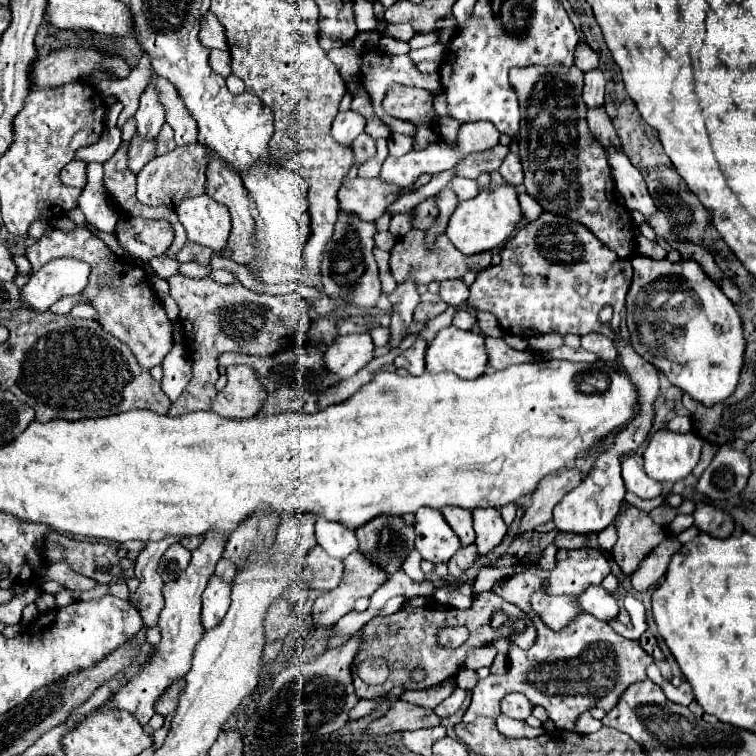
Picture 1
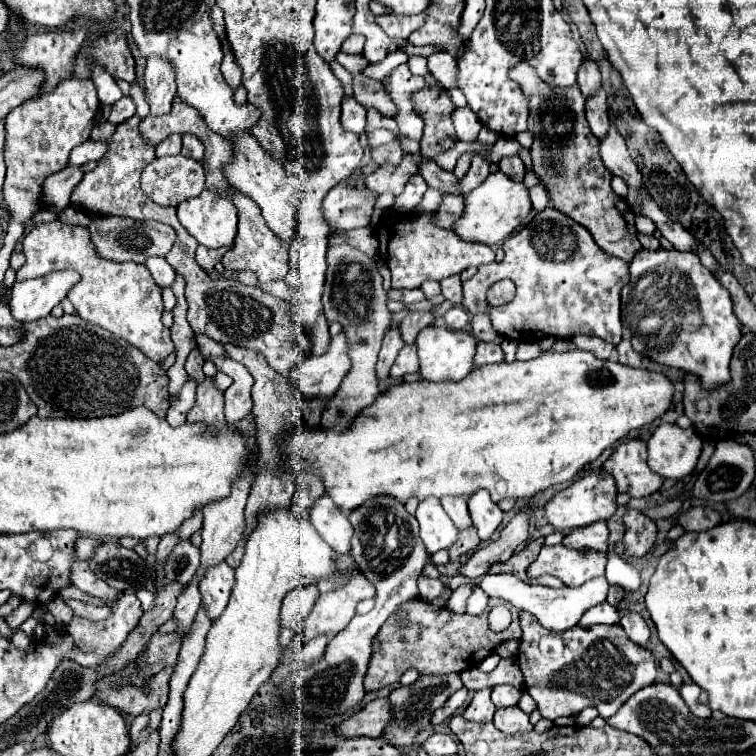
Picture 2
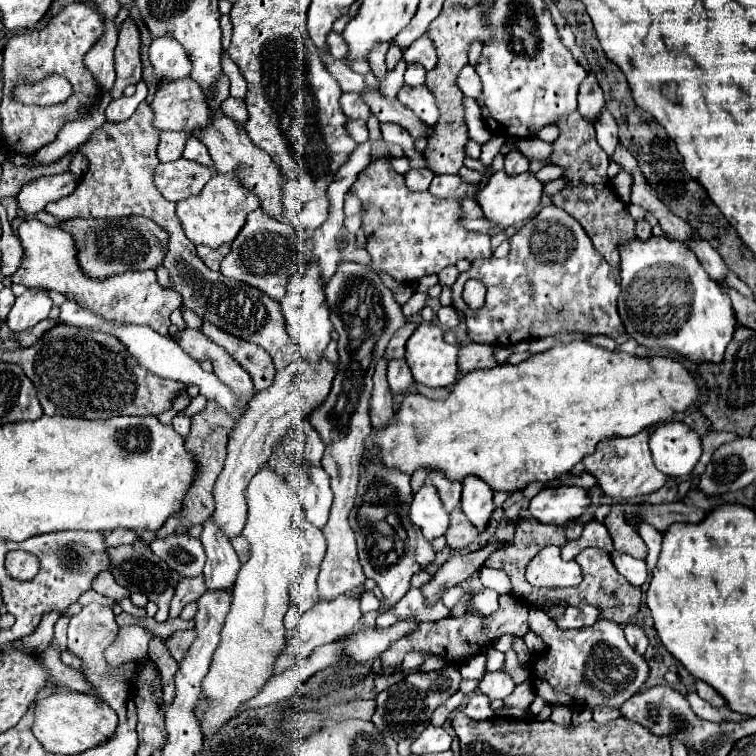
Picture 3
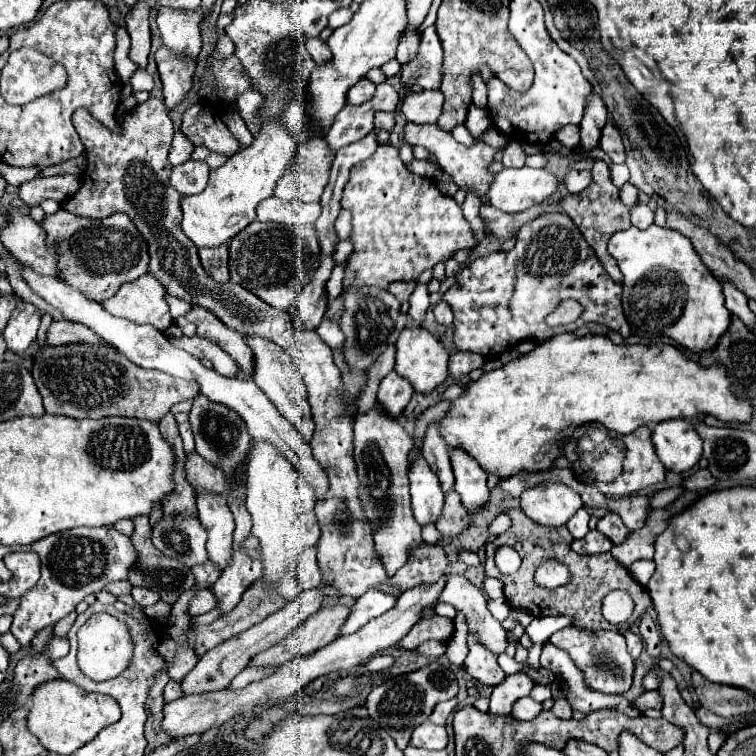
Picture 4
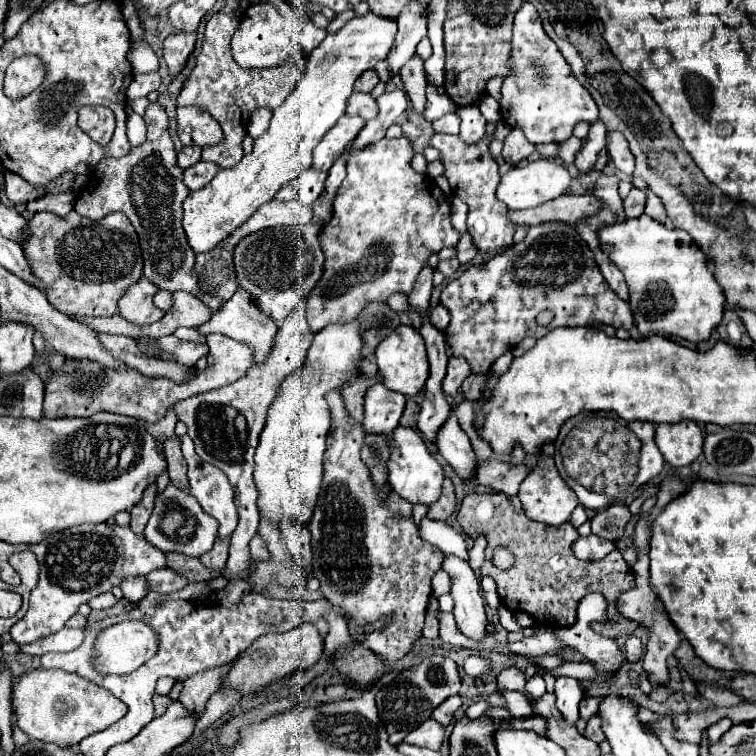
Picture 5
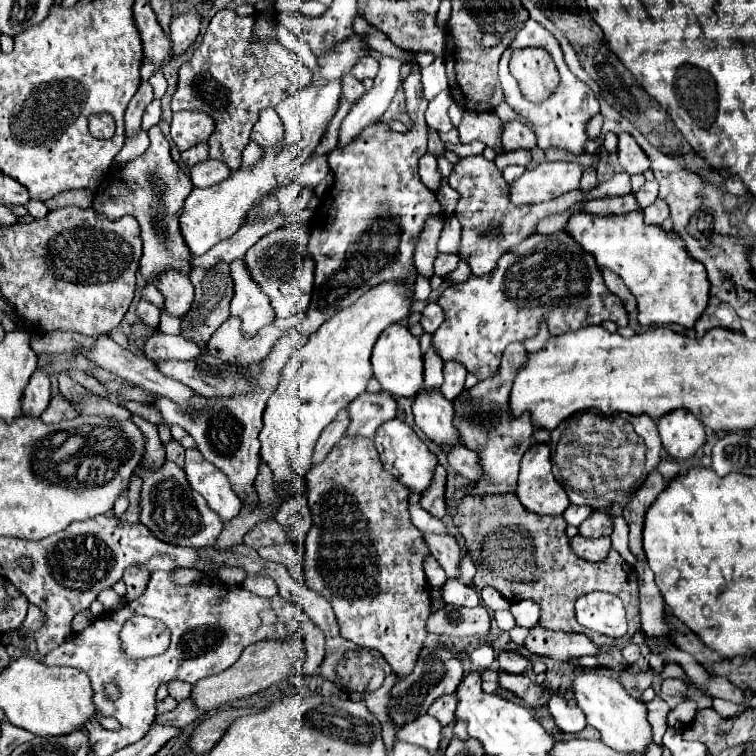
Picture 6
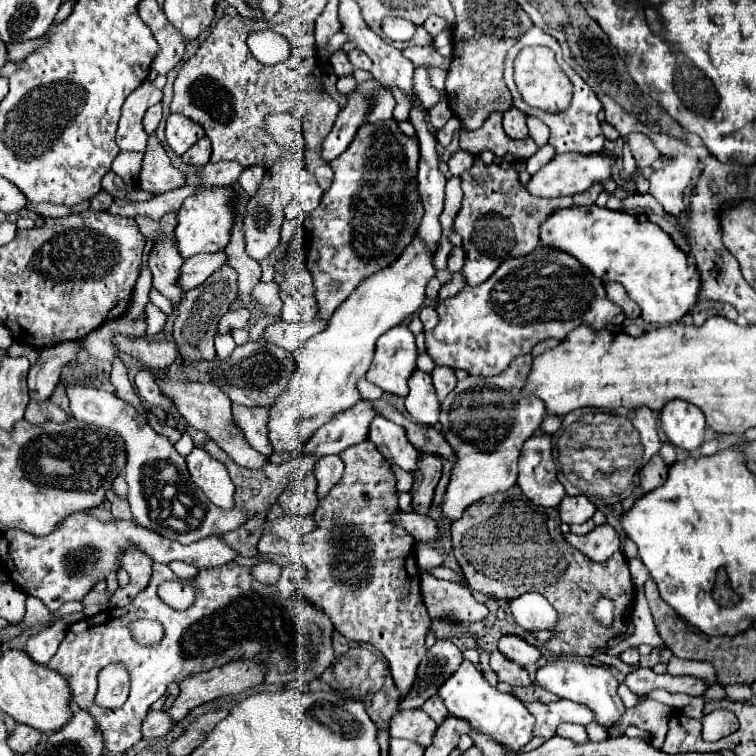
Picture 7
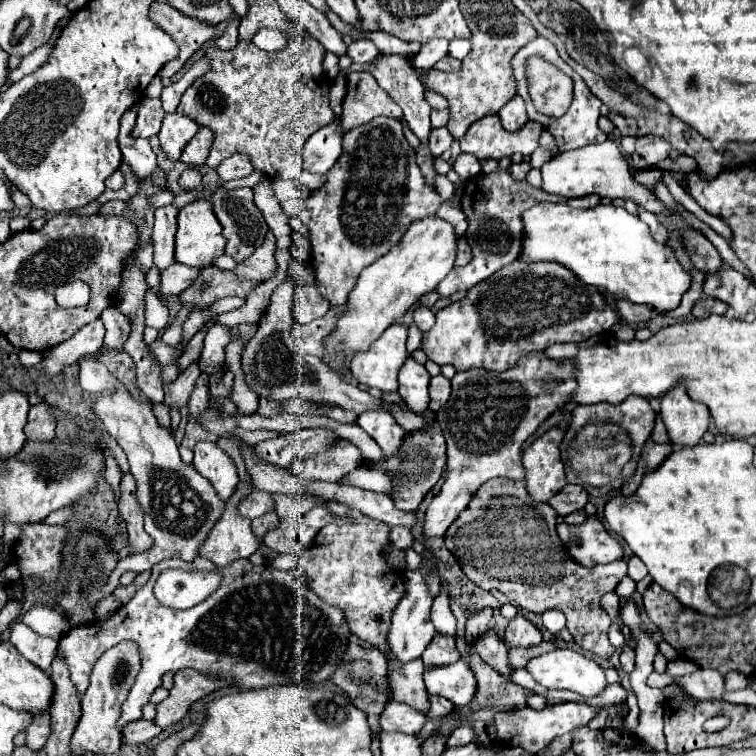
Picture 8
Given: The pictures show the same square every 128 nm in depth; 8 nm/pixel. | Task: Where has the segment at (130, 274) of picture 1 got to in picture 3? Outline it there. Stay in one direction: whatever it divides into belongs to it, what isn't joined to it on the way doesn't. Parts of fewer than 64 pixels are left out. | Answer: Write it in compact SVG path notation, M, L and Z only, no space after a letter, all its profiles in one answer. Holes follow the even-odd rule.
M32 218L22 222L18 228L24 258L20 270L12 276L14 284L22 284L28 288L48 288L60 294L68 294L68 298L84 304L90 312L96 312L108 322L114 324L144 324L160 332L162 336L168 334L170 326L170 312L180 308L182 296L176 290L166 290L156 282L156 272L122 272L112 278L92 280L84 276L78 260L76 260L76 242L72 234L62 228L50 228L40 220Z

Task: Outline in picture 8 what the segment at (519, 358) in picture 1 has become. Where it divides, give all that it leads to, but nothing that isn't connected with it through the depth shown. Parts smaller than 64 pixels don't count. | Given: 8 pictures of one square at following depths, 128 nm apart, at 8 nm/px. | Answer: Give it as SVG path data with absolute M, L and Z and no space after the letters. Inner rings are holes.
M442 374L434 376L430 380L430 398L432 398L430 410L432 412L438 412L446 404L446 400L450 398L450 380L444 378Z

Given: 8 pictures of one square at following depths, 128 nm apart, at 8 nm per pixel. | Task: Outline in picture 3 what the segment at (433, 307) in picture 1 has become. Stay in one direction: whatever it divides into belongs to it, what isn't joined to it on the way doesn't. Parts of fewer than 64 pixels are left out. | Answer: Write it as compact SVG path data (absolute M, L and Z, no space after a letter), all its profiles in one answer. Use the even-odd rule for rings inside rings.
M406 322L406 326L404 328L400 328L398 332L396 332L396 336L392 336L392 340L390 340L390 344L388 344L388 356L390 356L390 360L392 358L402 358L404 356L404 352L406 352L406 342L408 342L408 336L412 336L412 332L418 328L418 324L416 322Z

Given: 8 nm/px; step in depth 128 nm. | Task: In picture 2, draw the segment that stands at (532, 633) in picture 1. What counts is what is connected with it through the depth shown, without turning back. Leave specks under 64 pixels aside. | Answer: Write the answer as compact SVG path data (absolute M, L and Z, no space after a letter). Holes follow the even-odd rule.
M420 598L404 602L380 628L378 642L380 650L372 654L368 672L364 676L366 692L376 692L400 680L406 670L418 670L420 676L440 676L452 672L464 672L468 668L478 666L492 650L504 640L520 640L520 618L518 610L508 604L512 612L512 624L504 632L492 632L488 628L488 614L482 612L480 616L470 614L454 614L448 608L434 608ZM400 612L406 612L406 622L398 618Z

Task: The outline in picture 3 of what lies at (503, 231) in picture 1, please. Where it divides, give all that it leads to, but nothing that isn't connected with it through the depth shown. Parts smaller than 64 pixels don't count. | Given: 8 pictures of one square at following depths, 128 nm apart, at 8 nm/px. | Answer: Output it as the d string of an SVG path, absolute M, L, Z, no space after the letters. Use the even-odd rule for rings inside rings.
M500 170L490 176L488 184L478 192L476 202L480 204L484 218L488 218L488 222L492 222L498 230L506 230L530 218L540 204L540 198L542 198L542 182L538 182L532 172L524 172L520 176L508 176L504 170Z

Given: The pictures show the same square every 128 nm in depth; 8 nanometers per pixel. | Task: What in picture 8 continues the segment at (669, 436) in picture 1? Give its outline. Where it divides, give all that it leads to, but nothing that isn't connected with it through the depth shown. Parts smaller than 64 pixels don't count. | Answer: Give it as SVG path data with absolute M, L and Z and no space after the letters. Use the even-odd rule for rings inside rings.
M676 386L662 396L660 418L666 424L672 444L696 446L710 424L710 412L704 404L692 402L684 388Z

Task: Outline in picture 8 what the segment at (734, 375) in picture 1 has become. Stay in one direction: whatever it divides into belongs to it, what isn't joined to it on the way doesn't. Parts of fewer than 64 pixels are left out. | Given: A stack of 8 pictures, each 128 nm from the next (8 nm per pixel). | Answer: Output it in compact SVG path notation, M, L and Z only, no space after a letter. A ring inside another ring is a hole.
M540 202L522 216L526 238L520 260L558 262L570 268L584 284L592 284L606 298L626 298L648 304L660 316L674 310L692 284L692 276L682 268L674 250L666 242L656 242L650 228L618 206L598 204L588 210L572 210L566 204Z

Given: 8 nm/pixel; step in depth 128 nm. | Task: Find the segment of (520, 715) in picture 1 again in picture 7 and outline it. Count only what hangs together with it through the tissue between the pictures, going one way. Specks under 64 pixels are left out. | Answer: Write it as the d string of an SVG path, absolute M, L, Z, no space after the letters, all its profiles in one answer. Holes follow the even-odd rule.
M396 512L394 520L396 520L396 524L402 526L406 532L412 532L412 536L414 536L418 542L436 542L436 540L442 538L436 522L434 522L430 516Z

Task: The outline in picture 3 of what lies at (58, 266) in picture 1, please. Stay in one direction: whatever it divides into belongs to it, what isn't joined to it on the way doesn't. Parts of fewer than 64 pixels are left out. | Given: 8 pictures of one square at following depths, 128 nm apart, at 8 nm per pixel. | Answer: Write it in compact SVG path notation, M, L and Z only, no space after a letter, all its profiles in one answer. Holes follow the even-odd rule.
M30 288L24 294L20 294L6 318L6 324L12 332L22 332L30 326L36 326L40 320L48 318L52 308L52 300L46 294L46 290Z

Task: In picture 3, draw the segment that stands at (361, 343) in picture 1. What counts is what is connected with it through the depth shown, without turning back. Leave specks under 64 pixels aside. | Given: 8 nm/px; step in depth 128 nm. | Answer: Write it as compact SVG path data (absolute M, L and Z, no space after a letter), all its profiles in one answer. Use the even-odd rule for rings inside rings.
M326 358L316 364L308 364L306 360L292 362L288 368L276 372L274 384L270 388L254 394L254 398L250 400L248 412L236 422L232 436L228 440L228 454L224 460L224 470L220 472L214 484L214 490L212 490L214 502L216 502L212 520L230 540L240 536L244 530L246 512L248 512L246 486L252 480L252 476L262 468L262 464L270 458L272 444L276 444L276 440L286 434L286 426L288 426L286 414L290 412L290 408L300 408L302 418L308 418L310 412L314 412L326 400L332 388L336 370L338 370L336 364Z

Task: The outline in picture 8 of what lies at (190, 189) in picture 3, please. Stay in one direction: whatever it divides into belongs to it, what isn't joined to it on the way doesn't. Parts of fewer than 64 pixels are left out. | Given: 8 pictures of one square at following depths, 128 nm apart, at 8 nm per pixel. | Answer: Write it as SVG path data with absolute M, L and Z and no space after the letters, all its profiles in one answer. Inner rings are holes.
M236 154L226 158L218 168L216 168L220 180L234 180L234 178L246 178L254 172L248 156L244 154Z

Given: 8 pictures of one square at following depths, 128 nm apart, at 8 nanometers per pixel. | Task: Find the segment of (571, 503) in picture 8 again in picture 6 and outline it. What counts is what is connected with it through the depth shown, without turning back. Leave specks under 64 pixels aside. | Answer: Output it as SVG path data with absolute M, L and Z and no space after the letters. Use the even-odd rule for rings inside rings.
M570 506L568 512L564 512L564 520L570 524L570 526L580 526L594 510L590 506Z

